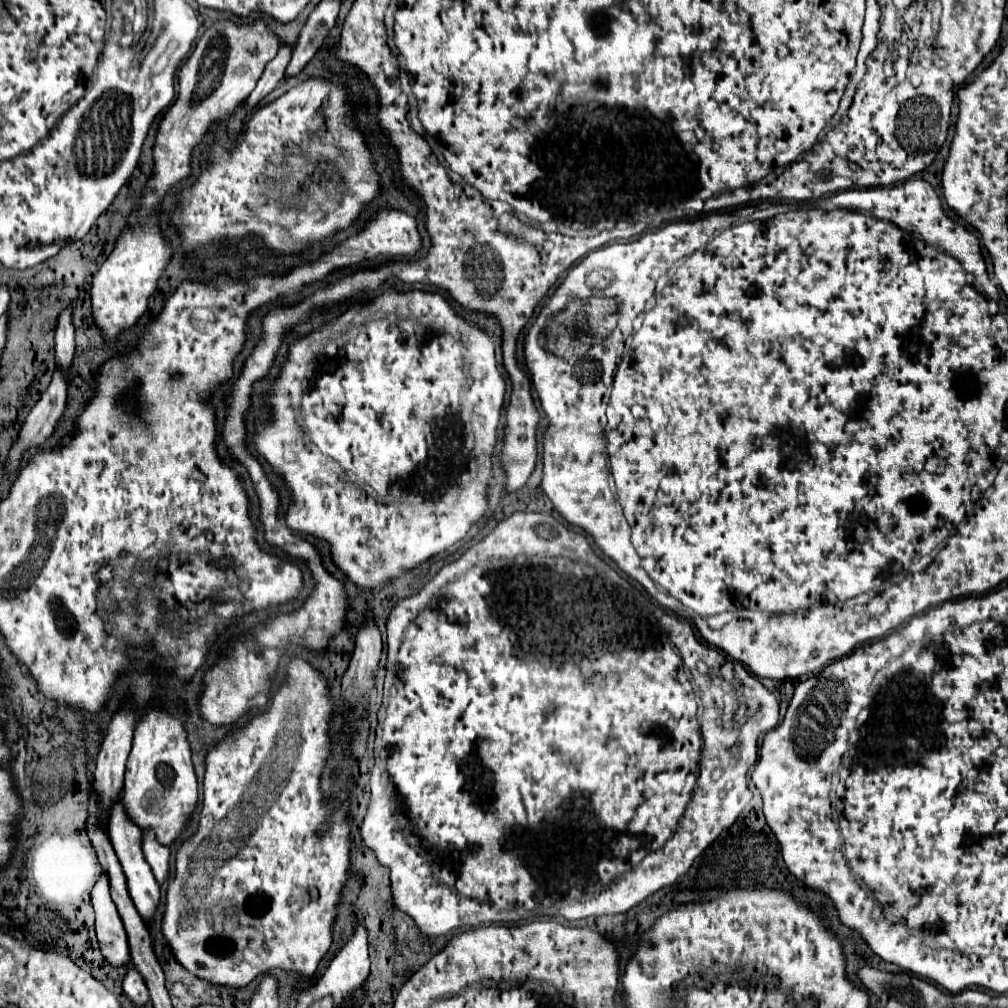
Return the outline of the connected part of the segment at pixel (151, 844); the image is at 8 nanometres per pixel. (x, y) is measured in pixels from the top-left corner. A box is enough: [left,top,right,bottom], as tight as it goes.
[142,828,170,882]

